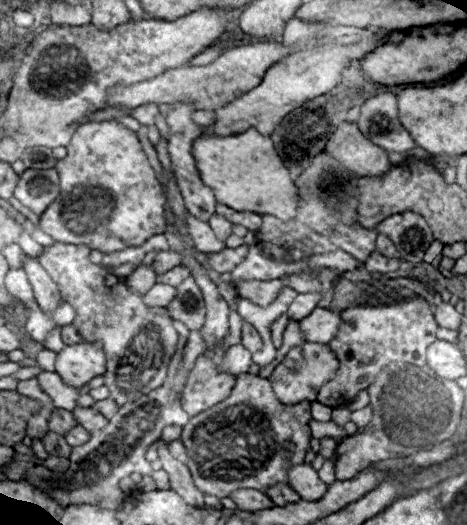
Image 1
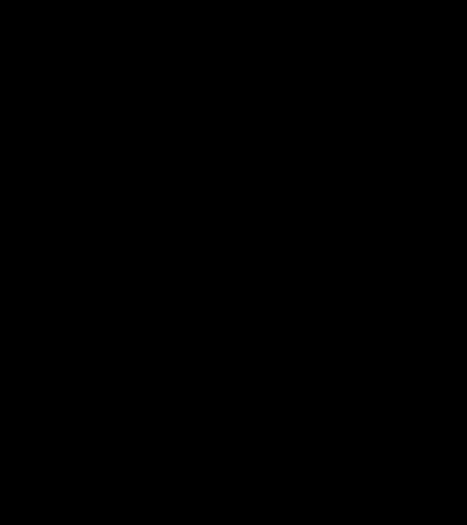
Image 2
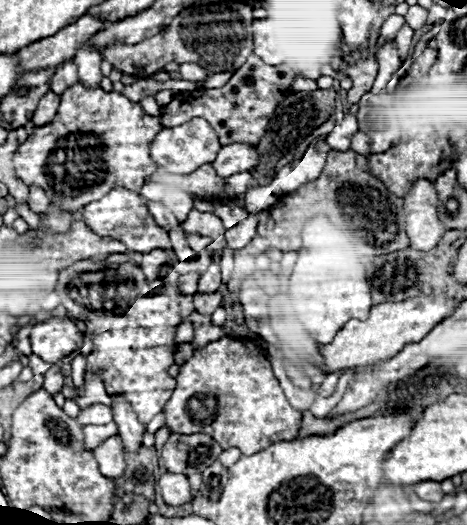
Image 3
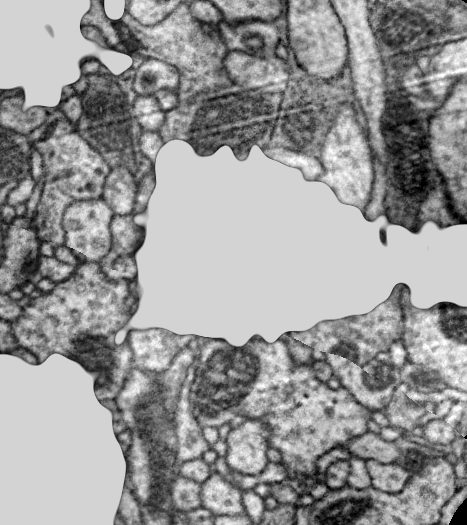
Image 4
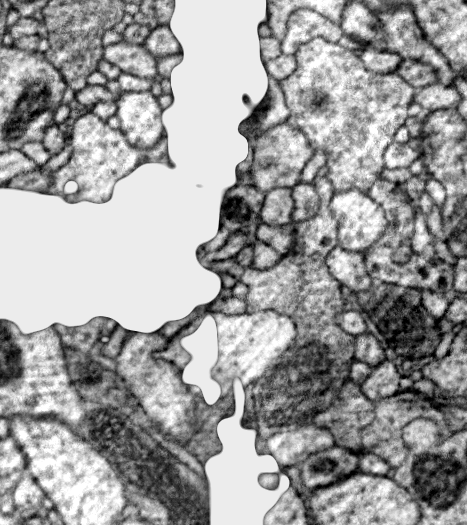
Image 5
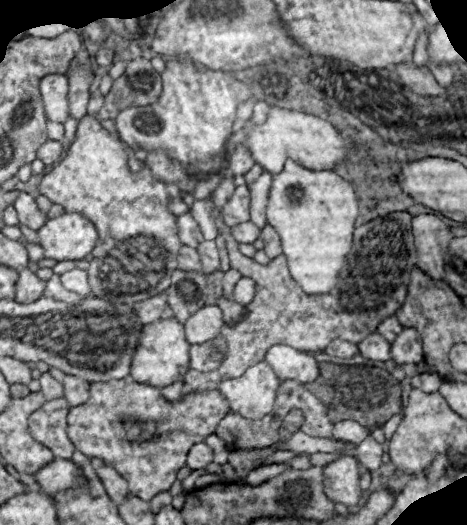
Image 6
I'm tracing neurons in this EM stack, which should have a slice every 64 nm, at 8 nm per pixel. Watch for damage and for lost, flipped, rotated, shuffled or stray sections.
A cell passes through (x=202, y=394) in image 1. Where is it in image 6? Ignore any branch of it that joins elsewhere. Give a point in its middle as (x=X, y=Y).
(x=163, y=350)

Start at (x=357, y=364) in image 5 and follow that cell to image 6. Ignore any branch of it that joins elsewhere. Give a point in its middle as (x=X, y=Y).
(x=390, y=329)

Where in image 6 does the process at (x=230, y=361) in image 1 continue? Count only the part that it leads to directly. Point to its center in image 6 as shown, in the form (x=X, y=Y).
(x=203, y=326)

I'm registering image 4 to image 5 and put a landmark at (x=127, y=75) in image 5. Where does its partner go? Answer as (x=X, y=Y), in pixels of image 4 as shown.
(x=239, y=487)

